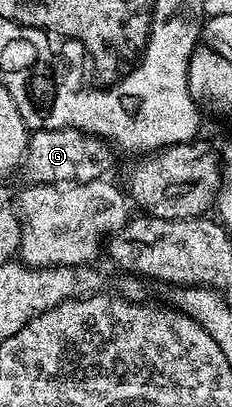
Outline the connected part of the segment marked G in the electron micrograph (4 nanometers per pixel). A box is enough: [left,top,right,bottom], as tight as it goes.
[22,128,113,186]

